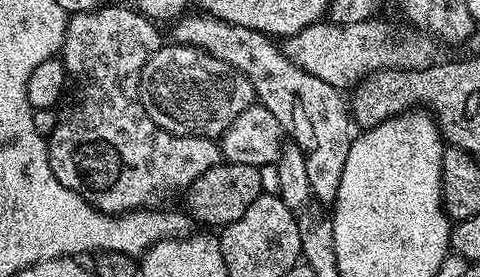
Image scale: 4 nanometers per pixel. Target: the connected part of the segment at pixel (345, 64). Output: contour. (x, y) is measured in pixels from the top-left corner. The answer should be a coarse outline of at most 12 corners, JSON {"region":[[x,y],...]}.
{"region":[[377,18],[285,36],[300,69],[346,89],[435,62],[429,34]]}

